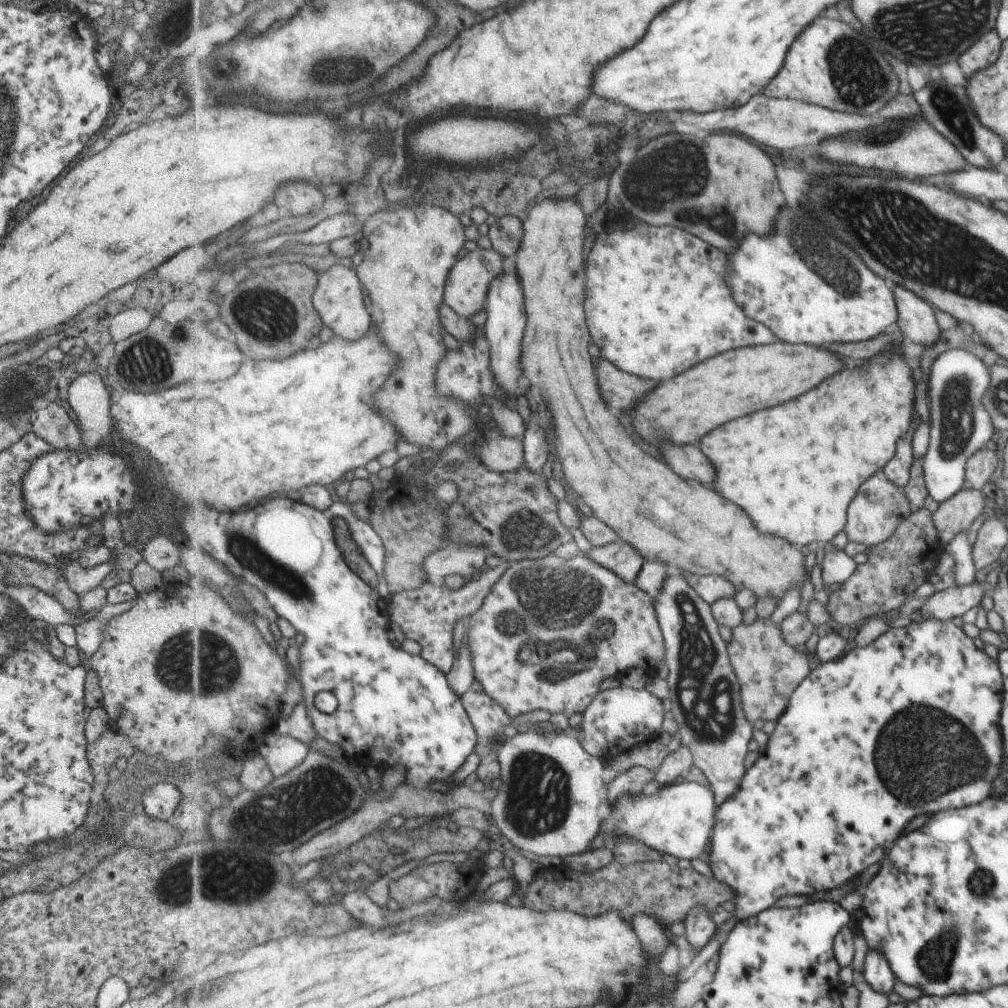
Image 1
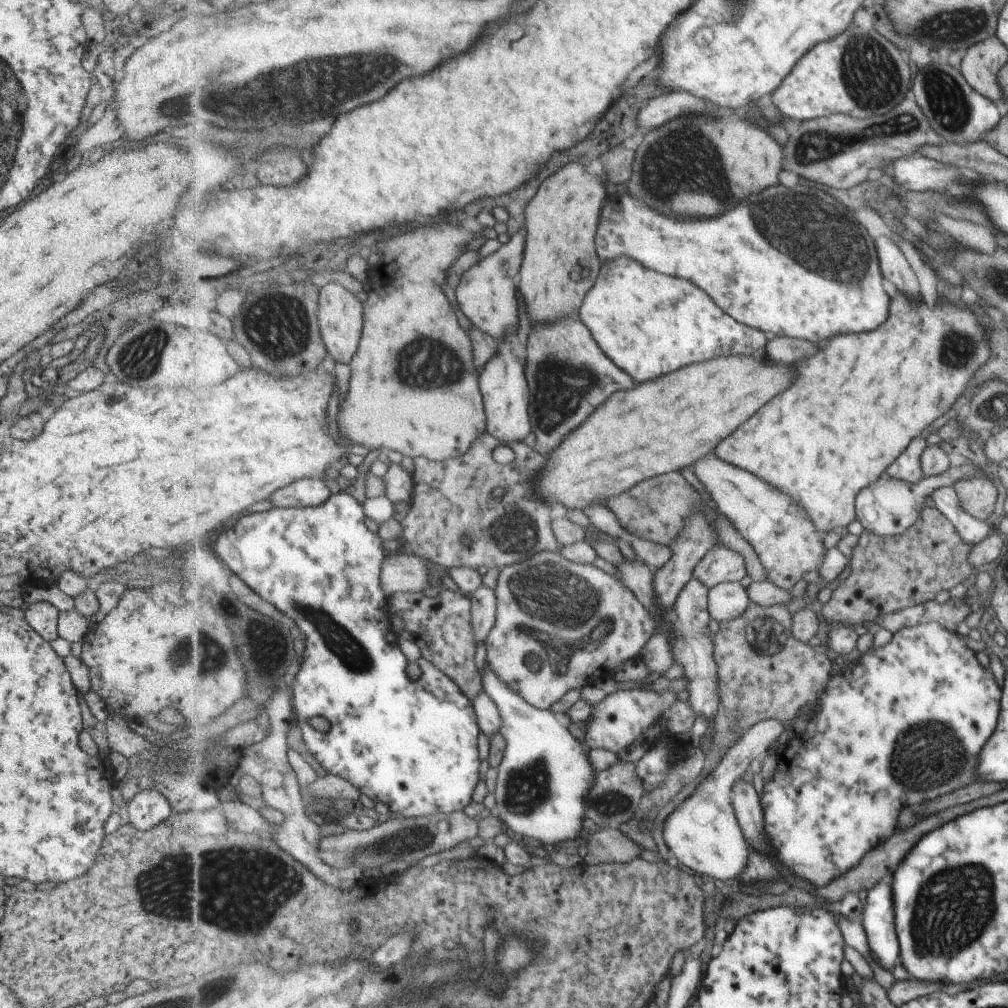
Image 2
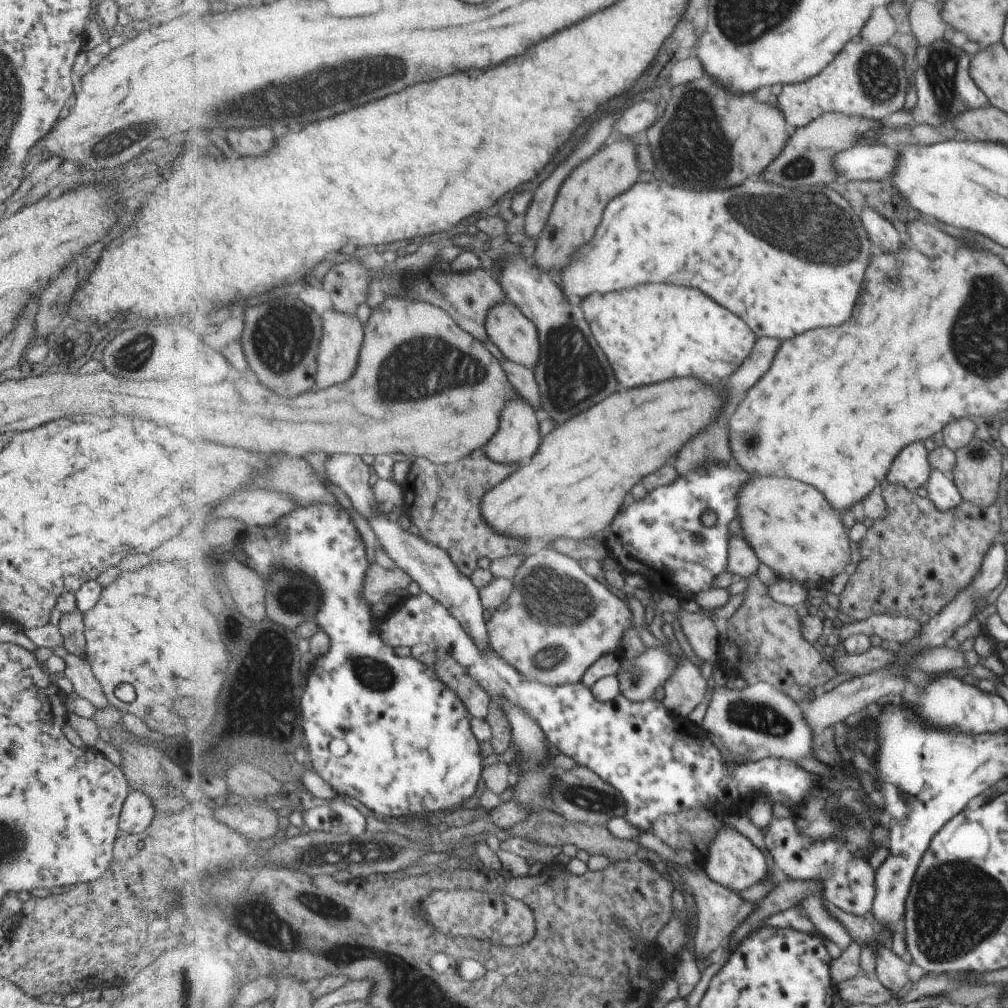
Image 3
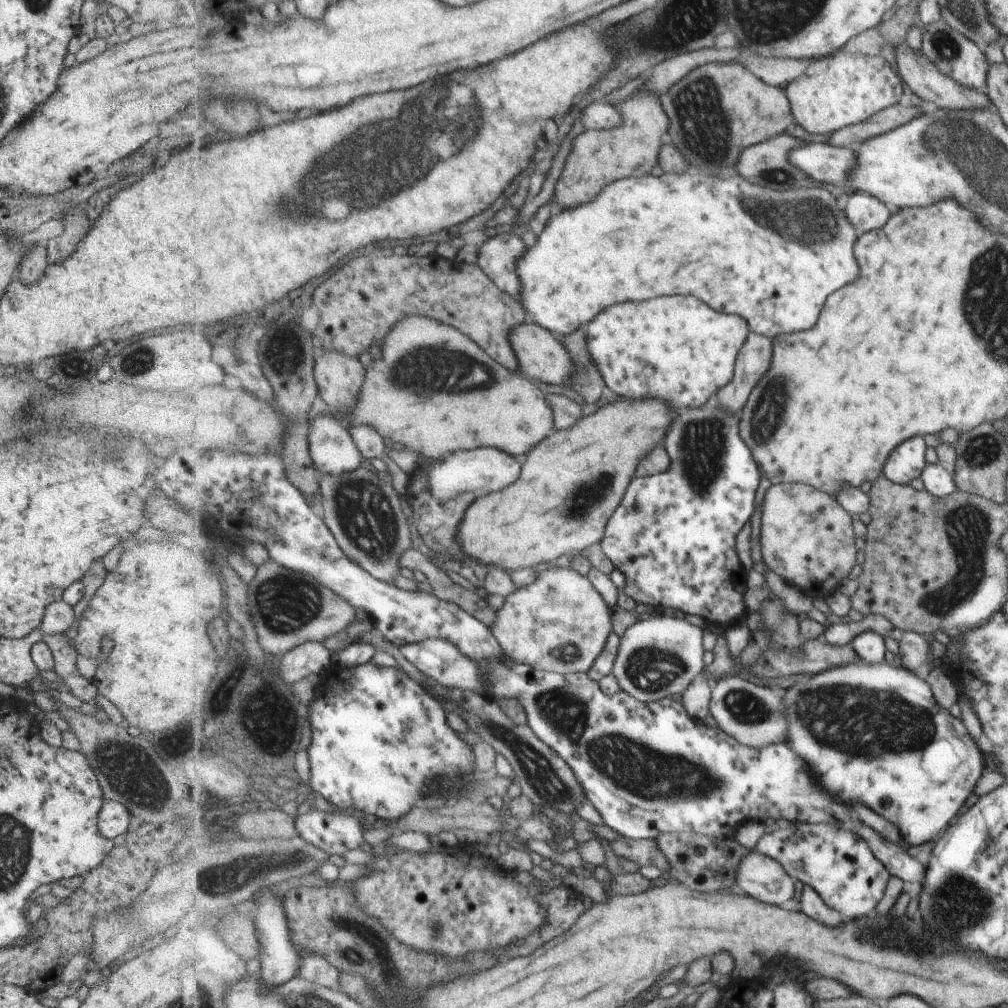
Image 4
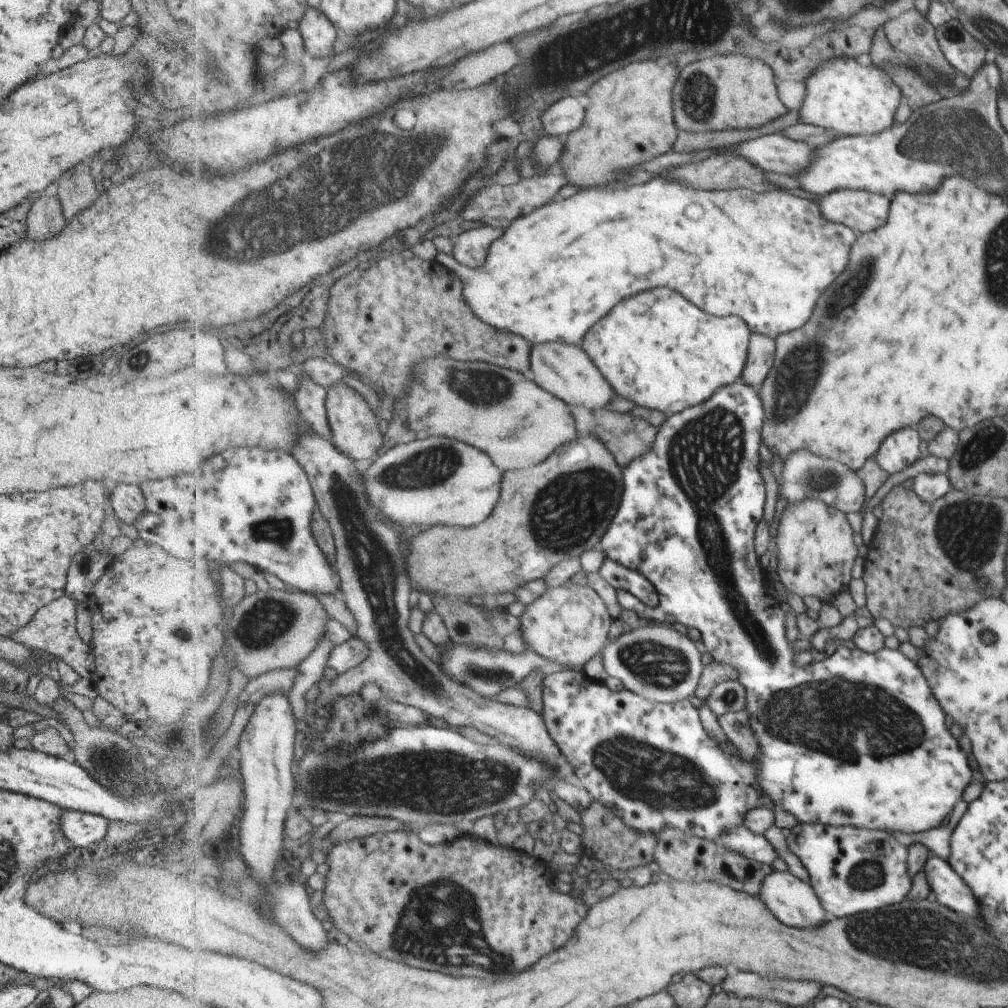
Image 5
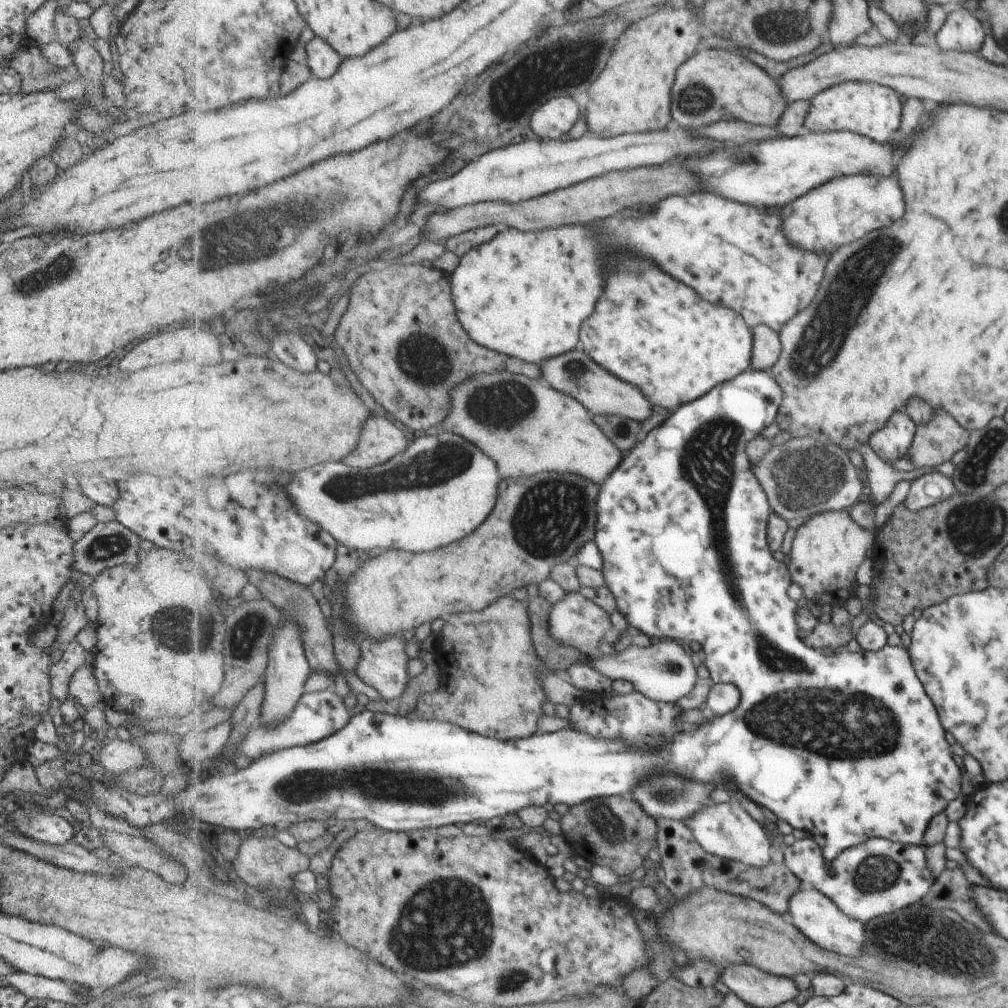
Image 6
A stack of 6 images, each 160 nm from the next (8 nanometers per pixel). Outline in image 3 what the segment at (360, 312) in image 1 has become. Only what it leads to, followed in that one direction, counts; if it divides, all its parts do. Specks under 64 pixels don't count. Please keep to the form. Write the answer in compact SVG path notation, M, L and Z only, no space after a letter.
M327 309L323 313L323 334L320 353L318 356L317 386L327 389L333 384L349 380L356 371L362 344L364 343L364 324L359 322L356 315L350 315L337 309Z

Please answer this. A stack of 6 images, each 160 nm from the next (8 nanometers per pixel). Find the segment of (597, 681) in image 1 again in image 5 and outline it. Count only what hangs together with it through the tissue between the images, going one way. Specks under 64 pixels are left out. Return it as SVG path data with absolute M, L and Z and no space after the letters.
M567 581L546 591L531 604L526 605L520 618L520 631L529 648L541 657L559 662L563 666L583 666L608 644L613 626L612 614L601 595L589 584Z

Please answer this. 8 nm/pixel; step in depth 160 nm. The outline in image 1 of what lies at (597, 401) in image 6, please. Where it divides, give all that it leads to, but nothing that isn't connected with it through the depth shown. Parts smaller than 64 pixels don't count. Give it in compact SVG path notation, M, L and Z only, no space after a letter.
M477 246L476 249L465 253L451 269L449 278L446 282L445 304L454 308L462 317L466 319L469 316L475 316L485 309L486 300L489 296L490 286L494 284L497 277L502 277L505 272L503 269L503 256L494 248L482 248Z

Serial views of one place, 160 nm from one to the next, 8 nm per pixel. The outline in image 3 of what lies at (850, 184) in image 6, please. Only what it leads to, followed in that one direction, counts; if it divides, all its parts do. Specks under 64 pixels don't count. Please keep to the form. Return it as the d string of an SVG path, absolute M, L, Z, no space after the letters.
M863 210L861 218L863 218L863 228L867 230L867 234L871 234L870 239L877 252L893 253L899 250L901 246L899 232L887 220L877 216L873 210Z

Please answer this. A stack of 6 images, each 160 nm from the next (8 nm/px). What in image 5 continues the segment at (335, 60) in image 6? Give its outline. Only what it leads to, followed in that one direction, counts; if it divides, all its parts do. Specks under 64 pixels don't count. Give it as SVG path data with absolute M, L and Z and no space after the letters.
M309 6L306 17L299 24L305 48L312 58L331 58L339 36L335 24L317 8Z

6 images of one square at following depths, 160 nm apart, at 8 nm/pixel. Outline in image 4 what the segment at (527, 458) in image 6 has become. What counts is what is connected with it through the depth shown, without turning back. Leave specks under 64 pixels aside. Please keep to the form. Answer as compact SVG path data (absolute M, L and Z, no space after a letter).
M417 313L403 317L386 334L386 341L380 346L380 355L369 364L354 409L342 414L338 406L337 409L327 407L326 412L346 428L370 426L381 438L389 438L413 453L420 456L427 454L431 458L441 458L453 454L455 450L475 450L481 446L493 446L517 456L529 452L535 444L555 431L554 410L535 382L491 358L483 347L477 346L453 325Z

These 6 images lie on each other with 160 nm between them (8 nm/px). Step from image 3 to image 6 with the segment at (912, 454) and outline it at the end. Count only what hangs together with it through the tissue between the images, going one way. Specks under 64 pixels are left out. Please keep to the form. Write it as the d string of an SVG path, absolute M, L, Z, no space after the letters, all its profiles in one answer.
M899 408L887 418L887 422L881 430L877 430L869 436L867 443L877 458L889 463L905 456L914 433L915 425L904 408Z

